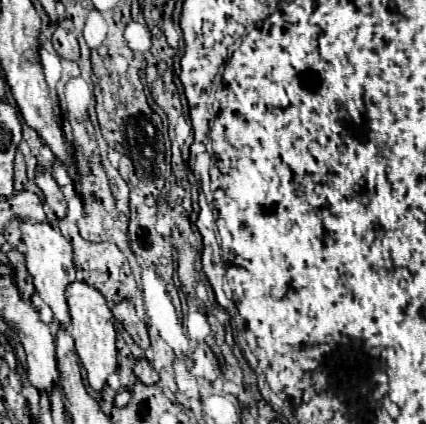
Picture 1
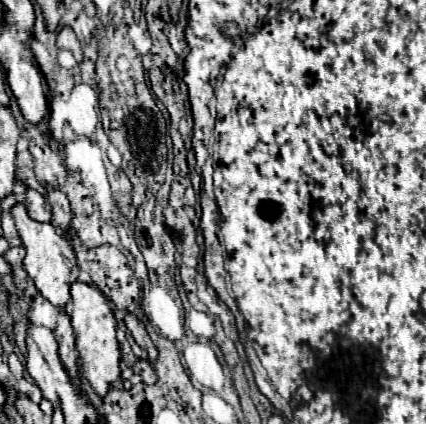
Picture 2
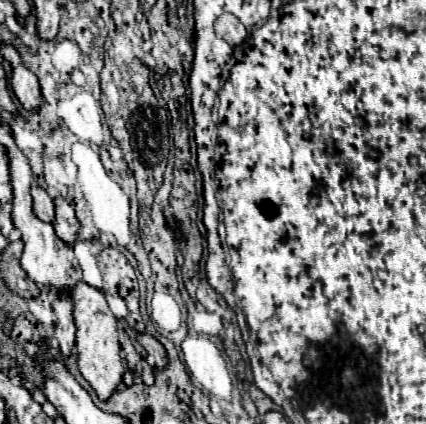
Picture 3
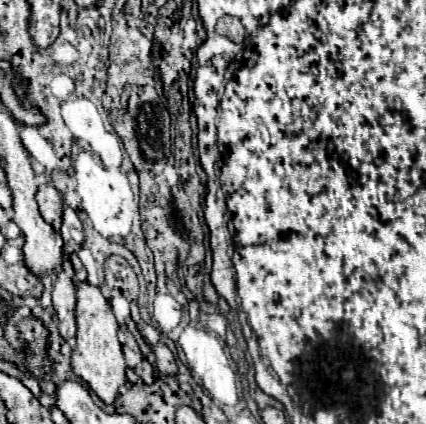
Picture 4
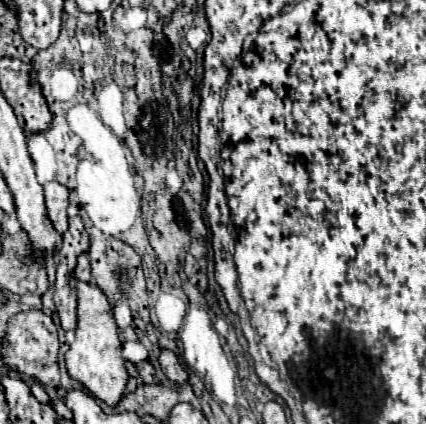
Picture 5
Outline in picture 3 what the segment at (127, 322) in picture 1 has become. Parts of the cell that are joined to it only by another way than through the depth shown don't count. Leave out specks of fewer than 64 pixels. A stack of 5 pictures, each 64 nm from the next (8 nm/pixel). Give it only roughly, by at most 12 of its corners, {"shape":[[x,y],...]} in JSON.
{"shape":[[148,334],[138,336],[146,361],[154,368],[168,366],[166,348]]}

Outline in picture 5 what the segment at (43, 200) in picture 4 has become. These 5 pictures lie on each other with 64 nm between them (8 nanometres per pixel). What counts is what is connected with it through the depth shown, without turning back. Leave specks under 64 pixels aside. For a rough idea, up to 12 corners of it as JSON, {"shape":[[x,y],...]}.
{"shape":[[44,184],[48,214],[56,232],[68,230],[68,188]]}

